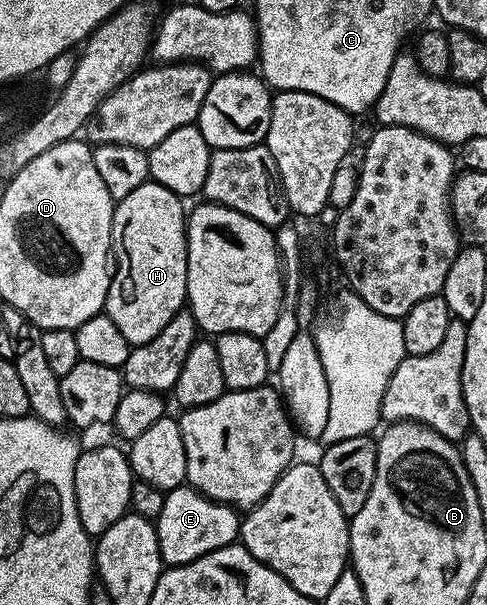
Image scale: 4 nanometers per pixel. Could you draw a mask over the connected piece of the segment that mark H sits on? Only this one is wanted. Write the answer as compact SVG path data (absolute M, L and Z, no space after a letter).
M146 180L136 191L117 202L112 215L112 276L106 296L105 316L120 327L120 335L130 346L143 345L187 304L186 218L183 198L168 187Z

